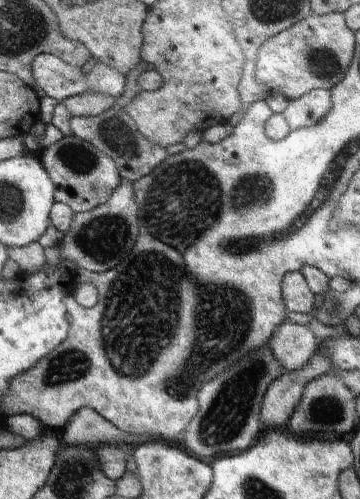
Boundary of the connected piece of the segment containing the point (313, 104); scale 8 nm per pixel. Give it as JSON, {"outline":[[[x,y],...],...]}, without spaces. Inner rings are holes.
{"outline":[[[314,89],[296,100],[291,100],[283,115],[292,131],[309,127],[326,116],[331,109],[331,102],[329,90]]]}

